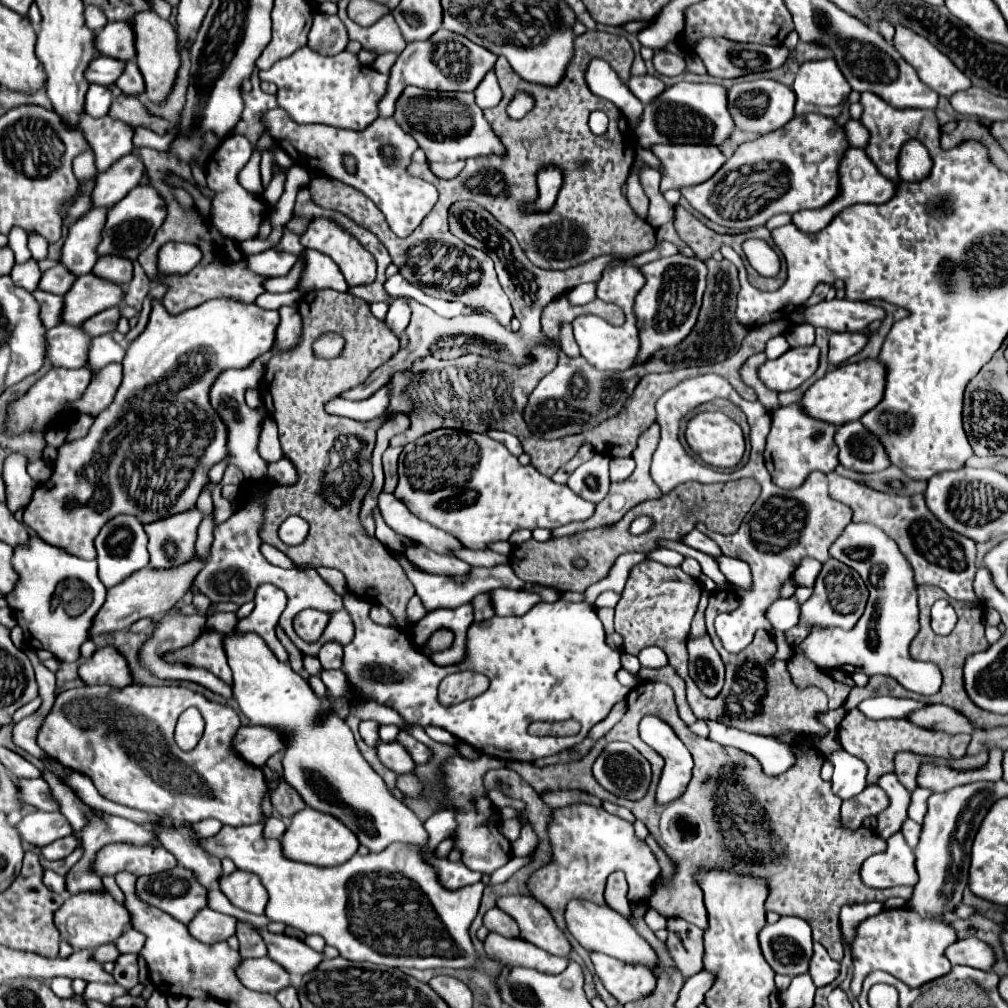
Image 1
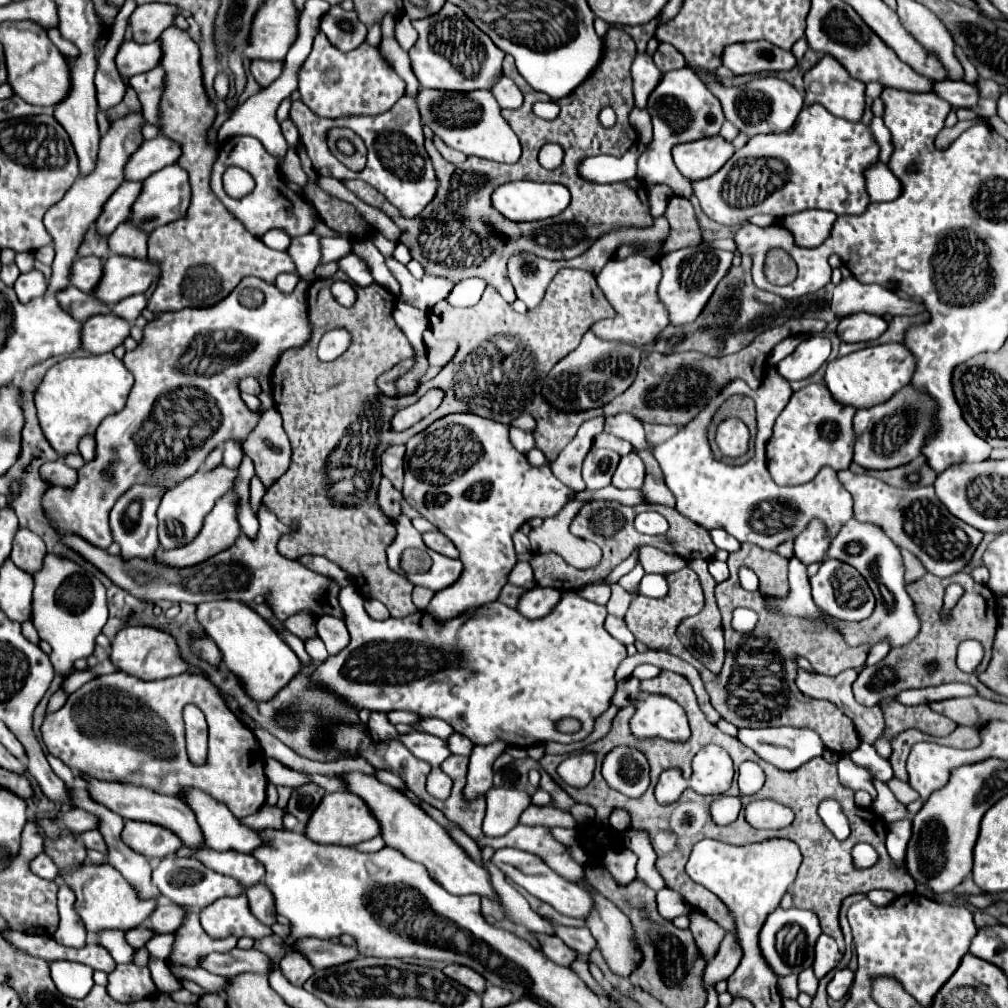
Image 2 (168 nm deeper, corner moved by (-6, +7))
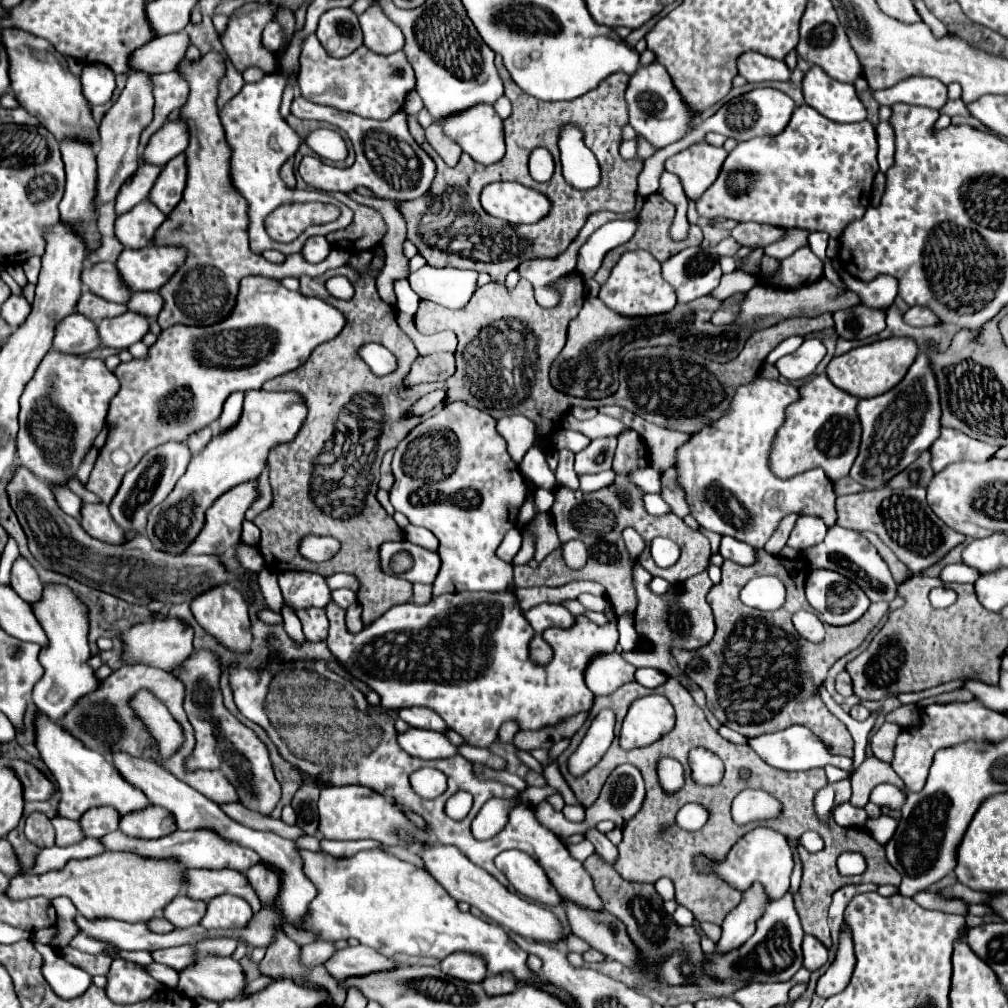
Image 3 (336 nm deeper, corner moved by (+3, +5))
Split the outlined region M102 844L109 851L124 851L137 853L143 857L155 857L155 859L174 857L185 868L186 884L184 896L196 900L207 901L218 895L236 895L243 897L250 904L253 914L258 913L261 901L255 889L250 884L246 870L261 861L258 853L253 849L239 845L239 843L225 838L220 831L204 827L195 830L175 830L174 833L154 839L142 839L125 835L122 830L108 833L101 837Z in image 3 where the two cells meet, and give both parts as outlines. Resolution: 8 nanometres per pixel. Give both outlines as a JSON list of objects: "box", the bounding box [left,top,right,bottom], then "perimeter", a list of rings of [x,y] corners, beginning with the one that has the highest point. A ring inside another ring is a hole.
[{"box":[101,827,261,874],"perimeter":[[[204,827],[195,830],[175,830],[174,833],[154,839],[142,839],[125,835],[122,830],[108,833],[101,837],[102,844],[109,851],[124,851],[137,853],[143,857],[155,857],[155,859],[174,857],[177,858],[184,868],[204,869],[235,869],[246,874],[246,870],[261,861],[258,853],[253,849],[239,845],[239,843],[225,838],[220,831]]]},{"box":[184,868,261,914],"perimeter":[[[185,868],[184,896],[207,901],[218,895],[236,895],[250,904],[253,914],[258,913],[261,901],[250,884],[248,876],[235,869]]]}]

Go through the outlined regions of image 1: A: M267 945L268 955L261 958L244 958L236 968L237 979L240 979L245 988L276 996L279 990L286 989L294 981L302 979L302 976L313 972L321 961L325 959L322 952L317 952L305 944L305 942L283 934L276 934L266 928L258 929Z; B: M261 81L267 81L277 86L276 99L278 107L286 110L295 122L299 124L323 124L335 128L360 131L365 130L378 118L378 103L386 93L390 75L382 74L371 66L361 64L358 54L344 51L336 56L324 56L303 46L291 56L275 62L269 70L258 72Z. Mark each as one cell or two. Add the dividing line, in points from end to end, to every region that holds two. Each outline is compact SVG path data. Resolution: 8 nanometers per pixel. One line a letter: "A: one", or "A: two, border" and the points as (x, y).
A: two, border (267, 955), (279, 964), (293, 981)
B: one

